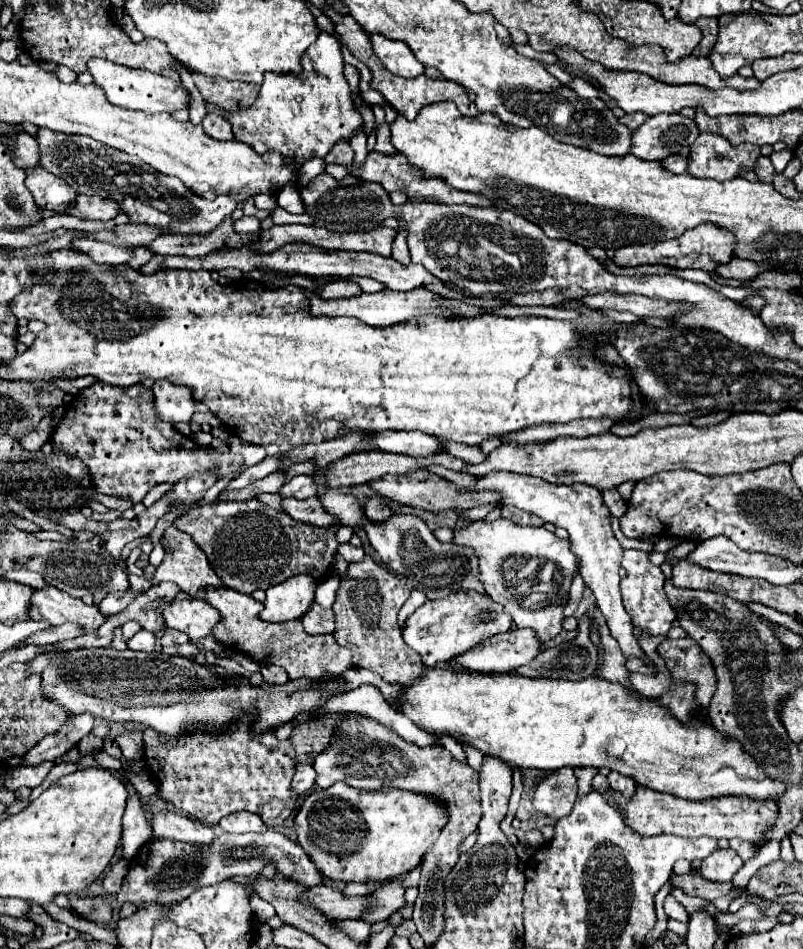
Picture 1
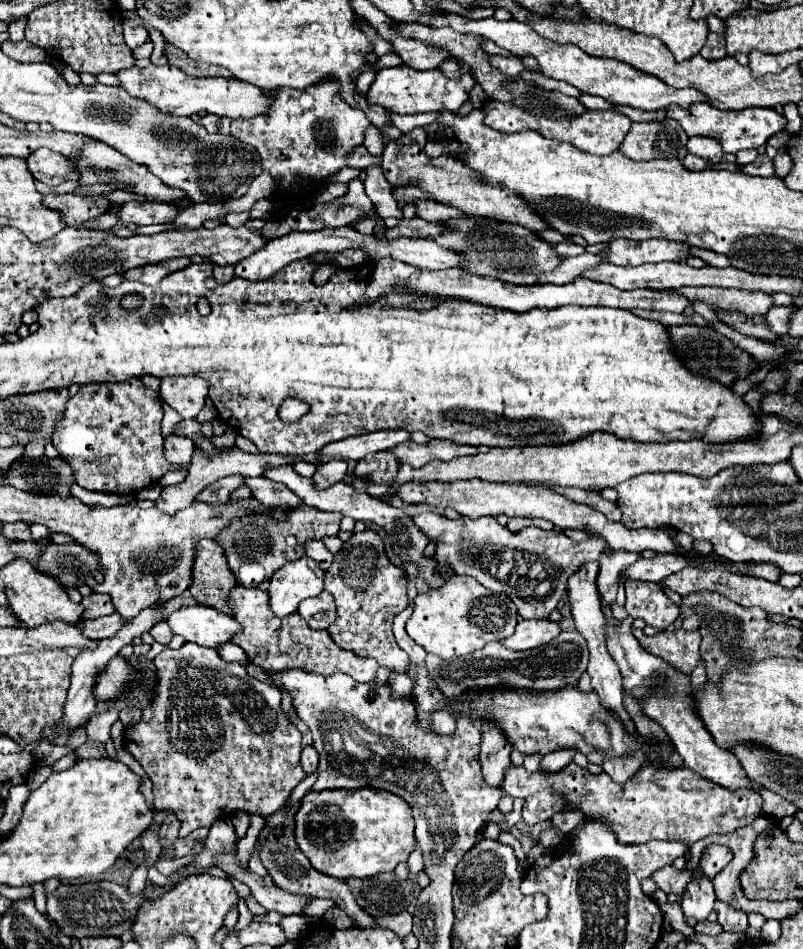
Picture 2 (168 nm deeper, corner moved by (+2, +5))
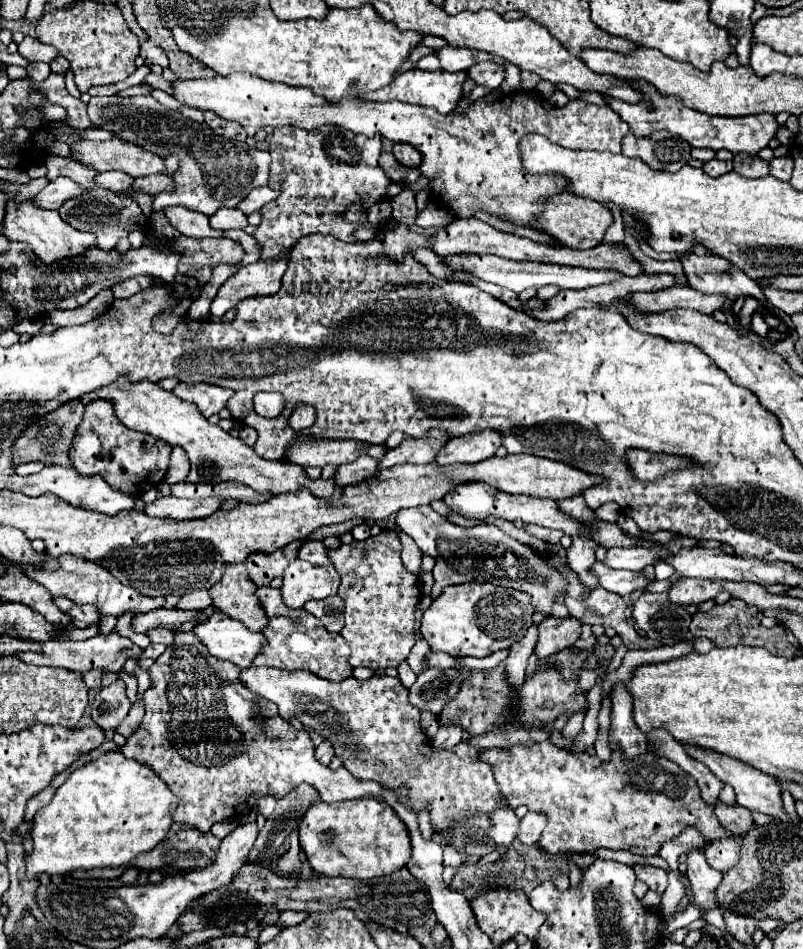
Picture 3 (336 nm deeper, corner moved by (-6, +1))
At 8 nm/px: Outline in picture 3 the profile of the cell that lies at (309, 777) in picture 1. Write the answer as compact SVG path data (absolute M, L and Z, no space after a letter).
M323 741L319 747L317 747L317 759L323 763L323 765L329 765L331 757L335 755L335 749L333 745L329 745L329 741Z

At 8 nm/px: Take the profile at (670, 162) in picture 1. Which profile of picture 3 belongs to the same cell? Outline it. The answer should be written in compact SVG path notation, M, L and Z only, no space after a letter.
M711 159L703 165L703 171L709 175L709 177L721 177L729 171L733 171L733 165L731 161L719 161L719 159Z

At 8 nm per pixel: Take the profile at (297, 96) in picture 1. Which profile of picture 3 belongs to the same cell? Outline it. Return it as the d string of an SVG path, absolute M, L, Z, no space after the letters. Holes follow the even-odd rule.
M285 127L275 129L269 152L273 159L269 185L279 191L279 197L261 209L263 219L253 233L261 247L259 261L279 259L281 255L277 251L291 249L301 237L311 233L331 233L333 237L351 243L353 231L367 223L369 207L387 197L391 179L377 163L381 155L381 137L369 139L341 127L321 127L309 133ZM353 203L361 205L365 215L357 223L347 223L341 215L345 215Z

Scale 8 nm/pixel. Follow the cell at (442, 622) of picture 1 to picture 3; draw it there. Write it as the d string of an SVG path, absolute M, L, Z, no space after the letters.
M493 583L451 585L423 613L421 635L435 651L443 651L453 657L487 657L521 641L529 625L533 625L533 613L535 609L531 605L531 597L525 591Z

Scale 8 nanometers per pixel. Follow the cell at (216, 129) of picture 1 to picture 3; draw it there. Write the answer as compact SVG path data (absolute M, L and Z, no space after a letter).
M203 111L205 115L205 123L221 137L225 139L233 139L233 141L245 141L247 133L245 129L241 129L241 125L237 125L235 121L225 121L223 117L217 117L213 111Z

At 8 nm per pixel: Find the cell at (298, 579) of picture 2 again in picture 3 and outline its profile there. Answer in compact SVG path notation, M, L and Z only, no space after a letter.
M301 559L289 563L283 571L283 601L285 605L297 609L311 599L325 599L335 595L339 587L339 573L331 563L311 565Z

